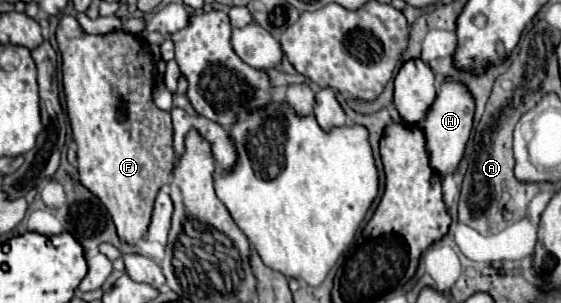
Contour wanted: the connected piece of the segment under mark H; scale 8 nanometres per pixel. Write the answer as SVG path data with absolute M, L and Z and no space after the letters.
M442 82L440 92L436 96L436 102L430 108L430 114L424 118L422 132L426 138L426 150L430 156L430 166L444 178L446 174L454 174L464 150L466 142L472 132L472 116L474 116L474 98L462 84L452 84L452 82Z

